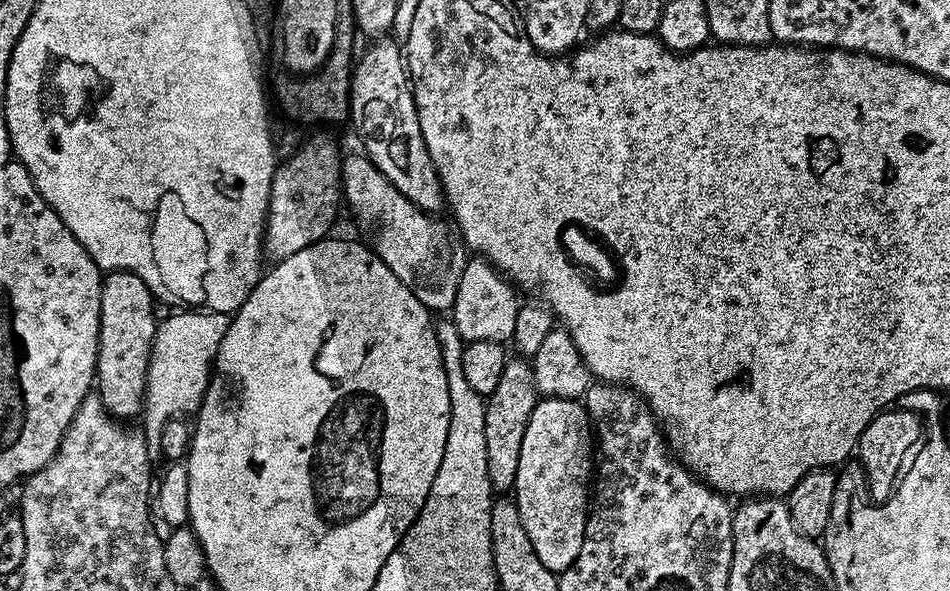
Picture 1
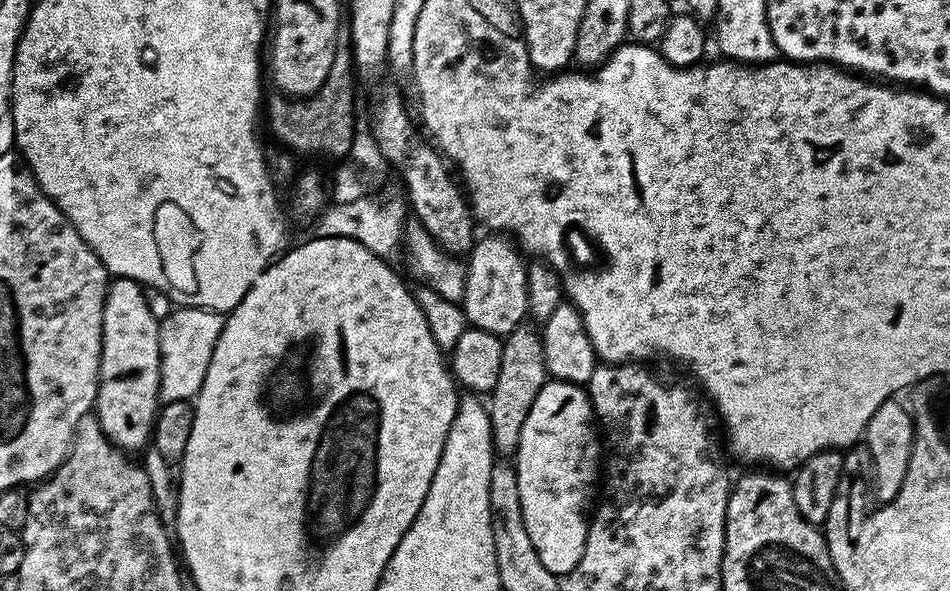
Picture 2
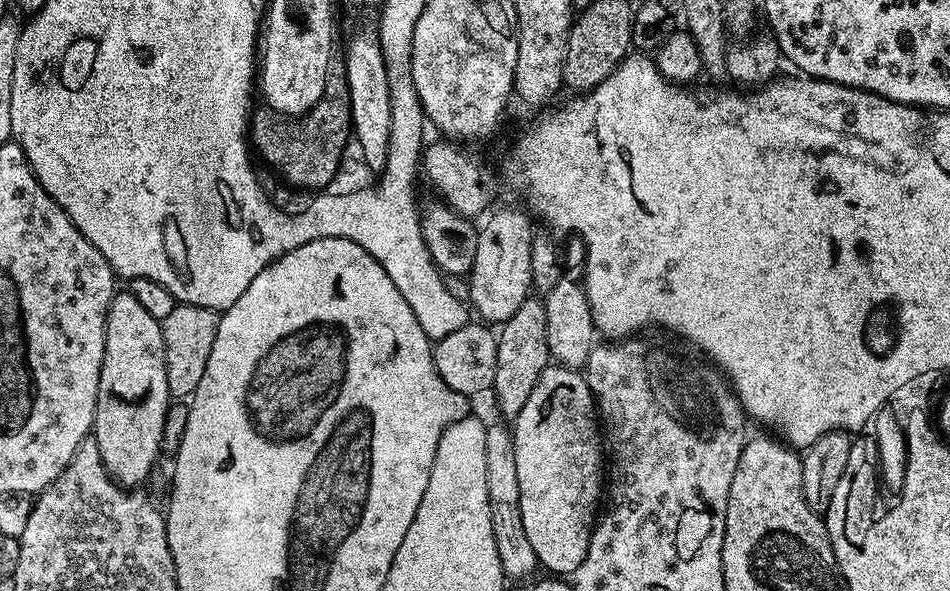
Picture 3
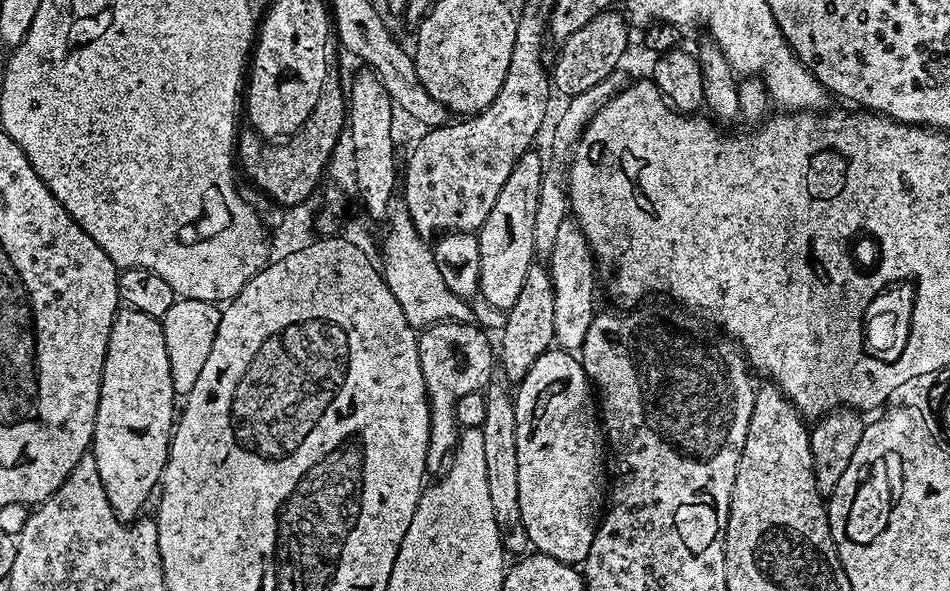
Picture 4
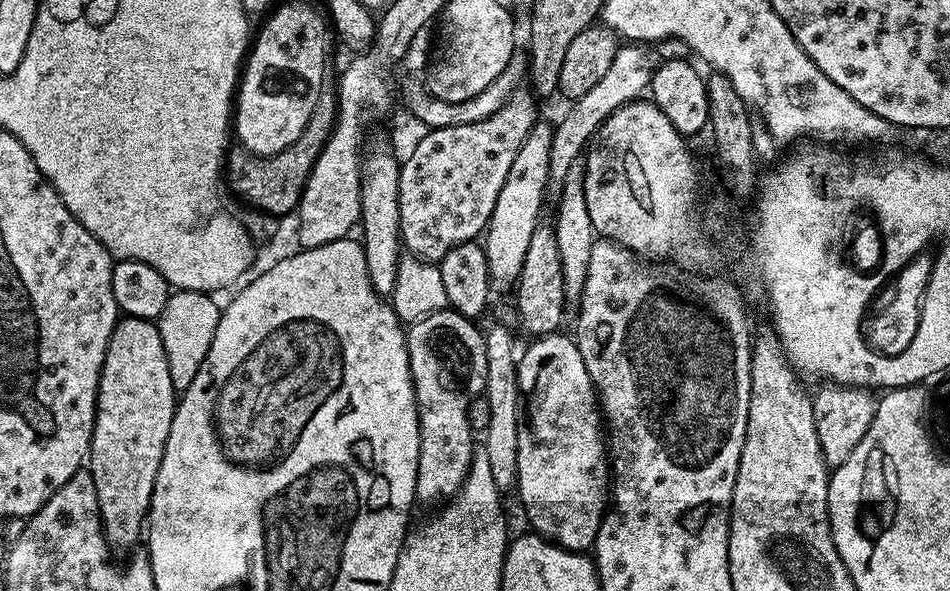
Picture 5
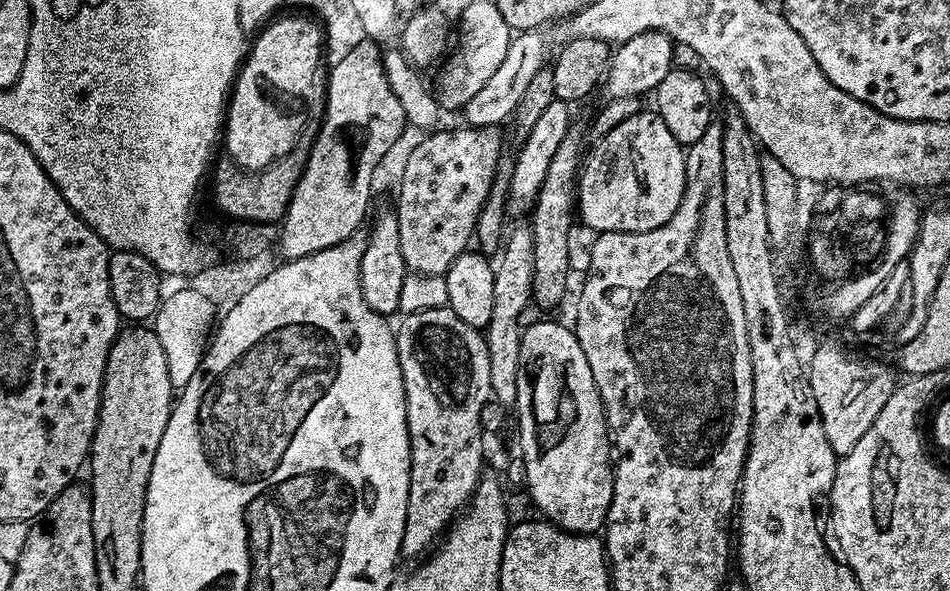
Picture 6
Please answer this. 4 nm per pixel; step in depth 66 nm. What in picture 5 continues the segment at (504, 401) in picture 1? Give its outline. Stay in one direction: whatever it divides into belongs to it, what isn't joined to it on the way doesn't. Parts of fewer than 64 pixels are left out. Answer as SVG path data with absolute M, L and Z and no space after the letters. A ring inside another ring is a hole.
M537 223L534 234L530 238L530 246L526 246L526 258L522 258L522 270L520 276L514 283L516 290L516 312L520 315L520 324L529 332L529 337L539 338L551 336L561 331L560 323L564 320L564 271L562 270L562 258L560 247L556 237L555 227L551 223Z

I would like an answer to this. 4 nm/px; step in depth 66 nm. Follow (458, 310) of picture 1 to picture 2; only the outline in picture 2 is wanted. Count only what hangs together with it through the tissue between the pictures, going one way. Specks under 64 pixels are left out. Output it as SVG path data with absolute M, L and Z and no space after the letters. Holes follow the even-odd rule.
M484 235L472 245L466 260L462 307L471 327L503 338L521 327L528 316L528 270L525 257L511 243L508 245L503 235Z

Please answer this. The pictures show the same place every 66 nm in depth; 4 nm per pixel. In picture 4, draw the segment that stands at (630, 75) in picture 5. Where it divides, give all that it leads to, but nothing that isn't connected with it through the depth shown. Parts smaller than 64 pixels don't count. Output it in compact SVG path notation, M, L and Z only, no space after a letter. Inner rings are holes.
M623 71L611 72L598 86L586 90L582 94L571 97L568 104L560 112L560 117L556 120L556 125L552 128L552 145L548 148L548 156L544 160L544 177L538 190L538 210L534 210L534 246L536 256L547 258L554 250L554 241L558 238L558 229L562 227L562 222L569 219L570 205L568 202L568 171L572 165L572 160L576 157L576 147L586 130L586 126L592 120L592 116L610 98L618 95L626 86Z

